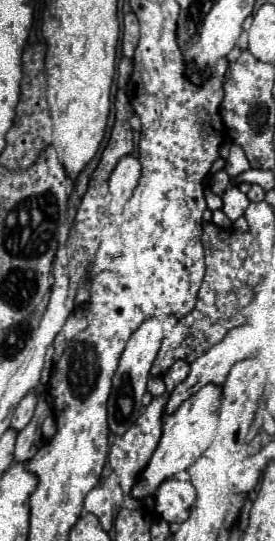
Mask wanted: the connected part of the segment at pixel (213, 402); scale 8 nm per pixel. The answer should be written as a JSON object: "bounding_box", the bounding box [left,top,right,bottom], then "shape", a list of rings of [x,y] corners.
{"bounding_box":[131,385,221,499],"shape":[[[205,385],[195,395],[191,395],[173,415],[169,415],[165,419],[161,441],[159,441],[157,449],[153,451],[153,455],[151,455],[149,463],[145,465],[145,469],[137,475],[137,481],[131,489],[133,499],[143,499],[147,495],[153,495],[165,479],[177,475],[179,471],[185,471],[187,467],[193,465],[193,461],[197,457],[203,455],[203,451],[213,443],[213,437],[217,433],[219,401],[221,401],[221,387]]]}

